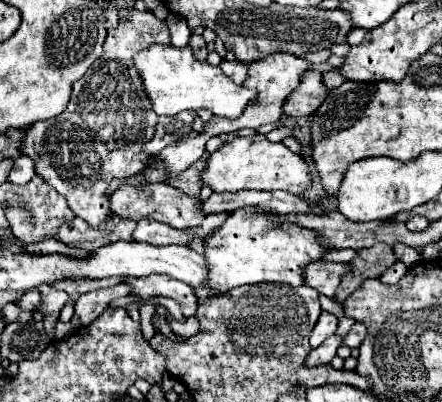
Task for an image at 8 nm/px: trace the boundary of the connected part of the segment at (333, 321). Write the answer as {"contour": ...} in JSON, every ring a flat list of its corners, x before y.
{"contour":[[322,310,314,330,312,330,312,336,310,336,310,344,312,348,318,348,326,338,330,338,338,328,338,318,326,310]]}

